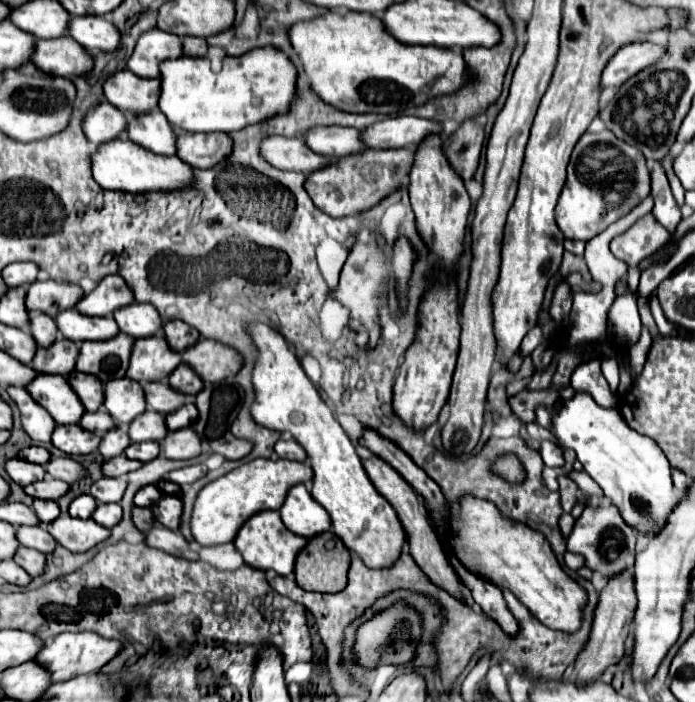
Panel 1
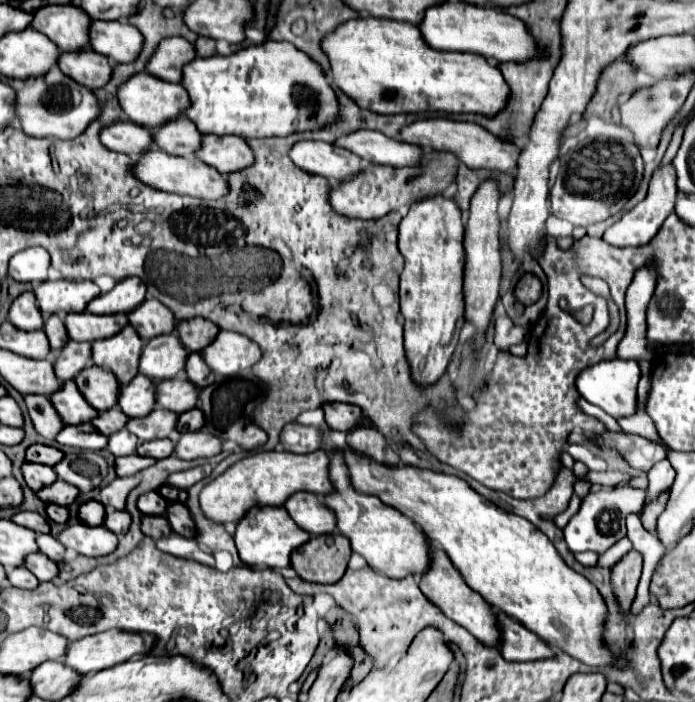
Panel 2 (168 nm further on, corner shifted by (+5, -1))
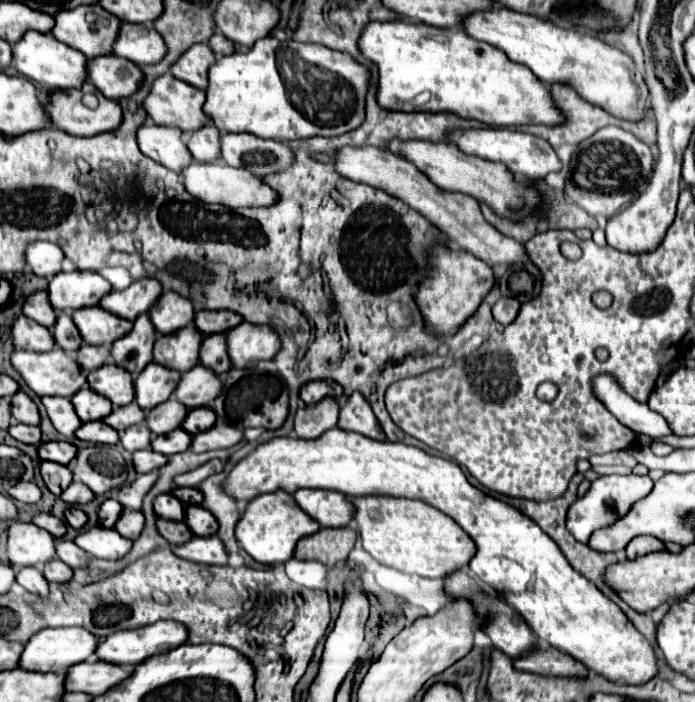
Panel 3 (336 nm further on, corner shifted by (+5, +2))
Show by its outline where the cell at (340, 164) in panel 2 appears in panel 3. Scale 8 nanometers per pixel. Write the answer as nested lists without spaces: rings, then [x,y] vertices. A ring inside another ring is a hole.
[[[344,146],[344,148],[336,150],[334,170],[340,176],[346,176],[348,180],[376,186],[376,188],[386,190],[392,196],[404,200],[408,206],[412,206],[414,210],[424,214],[434,226],[438,226],[442,232],[446,232],[446,236],[452,240],[454,246],[468,250],[470,254],[474,254],[480,260],[488,260],[488,262],[500,264],[500,266],[510,266],[510,264],[518,262],[522,256],[526,256],[522,244],[518,244],[514,238],[500,234],[494,226],[490,226],[484,220],[476,198],[458,194],[458,192],[440,190],[436,184],[432,184],[428,180],[428,176],[418,172],[414,168],[414,164],[410,164],[386,150],[380,150],[374,146],[364,146],[364,148]]]

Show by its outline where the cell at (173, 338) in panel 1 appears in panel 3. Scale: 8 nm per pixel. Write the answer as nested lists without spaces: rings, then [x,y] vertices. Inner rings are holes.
[[[200,310],[194,316],[194,326],[204,336],[228,332],[230,328],[238,326],[240,322],[242,322],[242,318],[234,312],[228,312],[228,310]]]

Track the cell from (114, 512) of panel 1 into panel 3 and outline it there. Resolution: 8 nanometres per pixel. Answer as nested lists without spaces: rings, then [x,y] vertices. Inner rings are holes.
[[[128,508],[122,510],[120,520],[114,524],[114,528],[128,540],[136,540],[136,536],[140,536],[142,532],[142,526],[144,526],[144,514]]]

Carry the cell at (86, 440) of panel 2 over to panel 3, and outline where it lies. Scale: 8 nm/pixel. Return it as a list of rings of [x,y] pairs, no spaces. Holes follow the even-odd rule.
[[[100,420],[82,424],[74,434],[78,440],[86,440],[86,442],[94,442],[94,444],[116,444],[118,442],[116,430],[108,428]]]

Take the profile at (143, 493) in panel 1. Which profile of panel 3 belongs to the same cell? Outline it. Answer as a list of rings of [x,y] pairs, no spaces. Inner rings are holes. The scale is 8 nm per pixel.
[[[160,494],[160,496],[154,498],[154,512],[160,518],[182,520],[182,516],[184,516],[184,504],[180,504],[172,494]]]

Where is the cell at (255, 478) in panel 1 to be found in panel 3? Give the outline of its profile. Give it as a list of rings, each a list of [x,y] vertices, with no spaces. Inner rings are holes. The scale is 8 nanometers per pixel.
[[[332,428],[324,432],[316,440],[300,440],[300,438],[272,438],[260,444],[254,452],[242,458],[226,480],[220,484],[226,494],[236,498],[238,502],[248,502],[260,494],[284,490],[288,494],[300,488],[322,488],[322,490],[336,490],[346,496],[366,496],[366,494],[386,494],[386,496],[402,496],[402,498],[416,498],[422,500],[446,516],[450,516],[476,544],[476,554],[468,562],[472,574],[480,578],[480,582],[494,590],[506,604],[516,608],[516,612],[526,620],[532,628],[536,638],[548,646],[558,648],[564,654],[580,660],[586,668],[602,674],[612,682],[624,684],[644,684],[652,676],[656,676],[656,652],[650,642],[630,624],[626,614],[608,598],[604,596],[588,578],[580,576],[568,560],[564,560],[556,542],[528,516],[524,516],[514,506],[492,498],[472,486],[462,468],[444,458],[428,456],[420,448],[404,446],[396,442],[376,442],[356,432],[346,432],[340,428]]]

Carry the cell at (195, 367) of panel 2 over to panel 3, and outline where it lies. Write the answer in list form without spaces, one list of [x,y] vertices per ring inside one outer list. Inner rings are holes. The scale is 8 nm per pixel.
[[[214,334],[206,336],[202,346],[200,346],[200,364],[210,368],[214,374],[224,374],[230,368],[226,344],[224,344],[224,334]]]

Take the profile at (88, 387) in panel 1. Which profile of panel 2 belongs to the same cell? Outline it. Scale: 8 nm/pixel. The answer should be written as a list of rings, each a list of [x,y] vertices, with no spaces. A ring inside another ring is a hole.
[[[96,365],[90,369],[84,369],[76,377],[76,385],[80,393],[84,395],[84,399],[98,411],[106,411],[112,405],[116,405],[118,395],[120,395],[120,385],[118,385],[116,375]]]

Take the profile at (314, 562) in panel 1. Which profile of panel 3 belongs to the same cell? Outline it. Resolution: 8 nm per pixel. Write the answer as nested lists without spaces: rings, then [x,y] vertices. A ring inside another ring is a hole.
[[[350,526],[344,528],[322,528],[312,536],[302,538],[296,544],[298,560],[316,560],[332,568],[336,562],[346,560],[356,542],[356,530]]]

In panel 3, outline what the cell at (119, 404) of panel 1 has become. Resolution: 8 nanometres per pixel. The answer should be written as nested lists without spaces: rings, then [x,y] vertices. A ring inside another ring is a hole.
[[[150,362],[134,380],[138,406],[144,410],[152,410],[158,404],[166,402],[174,392],[178,378],[180,378],[178,372]]]

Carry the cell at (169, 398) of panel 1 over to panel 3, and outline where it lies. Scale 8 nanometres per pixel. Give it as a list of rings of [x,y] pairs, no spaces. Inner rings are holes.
[[[198,364],[180,376],[174,396],[186,408],[200,408],[200,406],[212,406],[220,390],[222,382],[218,380],[218,376],[212,370]]]

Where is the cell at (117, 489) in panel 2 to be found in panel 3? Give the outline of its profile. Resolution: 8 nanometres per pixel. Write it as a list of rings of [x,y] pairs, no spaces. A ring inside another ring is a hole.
[[[158,470],[156,472],[148,472],[148,474],[138,474],[134,482],[124,484],[124,488],[116,488],[112,492],[112,498],[116,498],[126,508],[140,510],[142,508],[142,498],[152,488],[156,478],[158,478]]]

